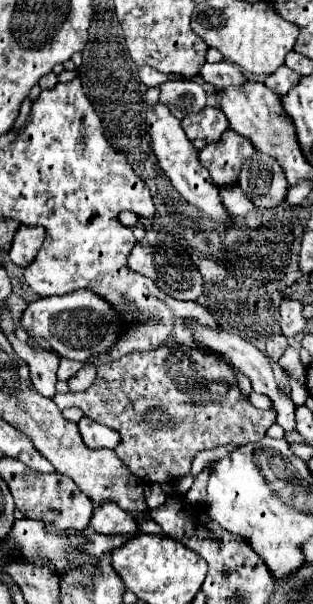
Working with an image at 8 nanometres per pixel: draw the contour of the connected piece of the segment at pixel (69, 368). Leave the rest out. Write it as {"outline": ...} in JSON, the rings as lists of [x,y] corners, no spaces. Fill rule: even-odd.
{"outline":[[[61,357],[61,363],[59,363],[59,379],[61,381],[69,381],[79,369],[83,367],[83,363],[79,363],[79,361],[71,361],[71,359],[65,359],[65,357]]]}

